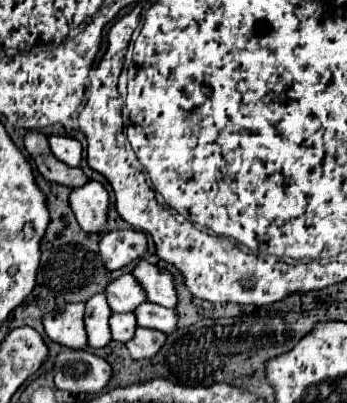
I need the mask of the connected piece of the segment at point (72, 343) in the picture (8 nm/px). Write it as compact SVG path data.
M84 303L66 305L62 313L44 315L46 335L70 349L88 349L88 335L84 327Z

